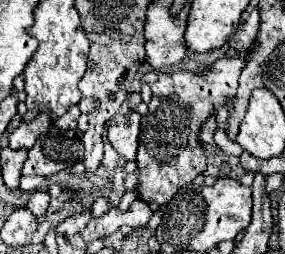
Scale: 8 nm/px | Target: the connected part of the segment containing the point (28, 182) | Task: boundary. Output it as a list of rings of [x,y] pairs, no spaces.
[[[22,176],[19,183],[19,188],[23,191],[35,191],[38,189],[38,184],[42,184],[46,181],[41,176]]]

